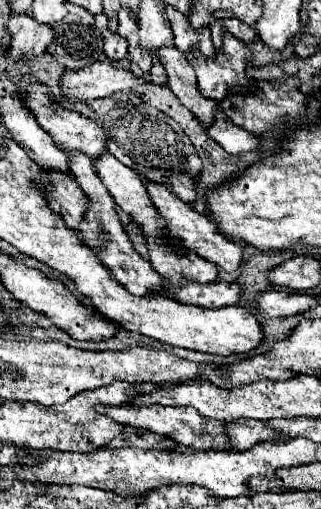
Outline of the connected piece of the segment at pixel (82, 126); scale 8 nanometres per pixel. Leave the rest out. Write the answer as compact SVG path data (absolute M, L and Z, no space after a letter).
M25 77L25 79L19 83L19 87L27 93L27 107L35 113L39 125L53 137L53 141L55 141L61 149L81 151L81 153L85 153L91 161L97 161L97 159L101 159L105 153L109 153L107 143L105 143L105 133L103 133L103 129L99 129L93 121L89 121L87 117L83 117L83 115L75 113L75 111L67 111L67 109L61 109L61 107L57 107L57 105L51 105L51 103L49 103L49 101L51 101L51 95L49 95L49 91L47 91L45 85L41 85L41 83Z

